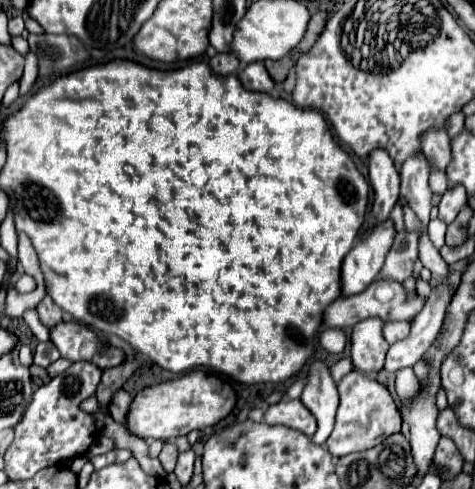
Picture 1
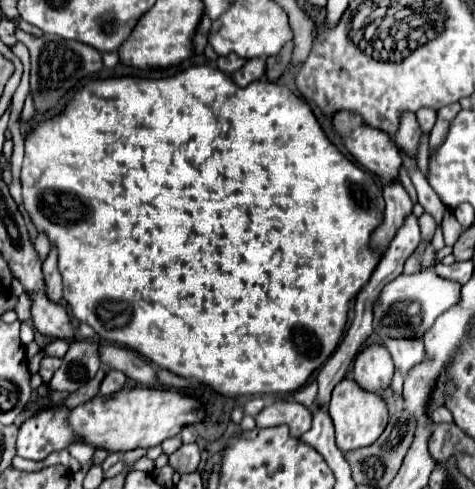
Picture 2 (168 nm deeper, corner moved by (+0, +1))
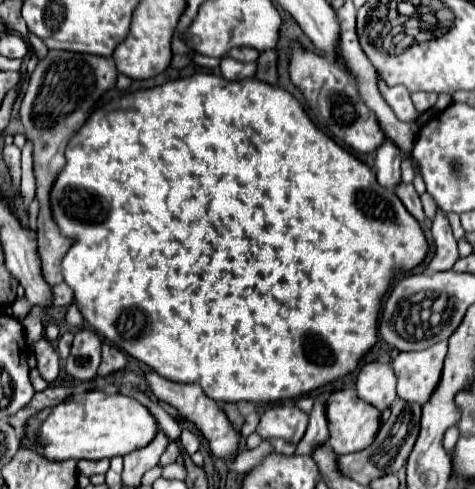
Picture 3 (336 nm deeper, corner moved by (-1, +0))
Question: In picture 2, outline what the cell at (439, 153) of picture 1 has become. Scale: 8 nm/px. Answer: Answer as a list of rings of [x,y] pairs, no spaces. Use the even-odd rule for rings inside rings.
[[[421,108],[421,112],[417,114],[417,120],[419,120],[423,132],[431,132],[431,128],[433,128],[433,124],[435,124],[435,110],[431,110],[431,108]]]

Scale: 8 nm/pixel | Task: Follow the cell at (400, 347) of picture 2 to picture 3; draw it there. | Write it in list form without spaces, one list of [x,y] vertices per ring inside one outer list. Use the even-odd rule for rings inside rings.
[[[440,341],[424,351],[398,353],[392,363],[398,377],[398,397],[418,405],[426,403],[432,395],[432,389],[436,389],[440,381],[444,357],[446,341]]]

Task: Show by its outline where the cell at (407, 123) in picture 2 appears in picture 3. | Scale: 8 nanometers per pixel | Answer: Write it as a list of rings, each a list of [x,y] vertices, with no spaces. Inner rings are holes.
[[[380,81],[380,91],[386,99],[386,103],[392,107],[394,115],[400,119],[400,121],[406,121],[406,123],[416,123],[418,119],[418,113],[410,101],[410,93],[404,91],[404,87],[396,85],[396,87],[388,87]]]

